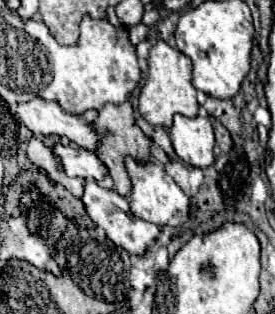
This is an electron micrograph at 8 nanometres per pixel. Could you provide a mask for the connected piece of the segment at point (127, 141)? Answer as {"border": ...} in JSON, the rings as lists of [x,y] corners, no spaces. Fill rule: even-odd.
{"border":[[[127,98],[121,108],[107,104],[99,110],[99,116],[93,120],[93,130],[99,134],[99,142],[97,146],[91,150],[93,154],[99,156],[99,160],[109,168],[109,174],[115,182],[115,190],[121,196],[127,196],[129,188],[131,188],[131,180],[127,180],[127,170],[123,168],[123,156],[133,156],[133,158],[147,158],[149,156],[149,144],[151,140],[141,132],[141,128],[135,124],[135,116],[133,116],[133,106],[131,106],[131,98]]]}

